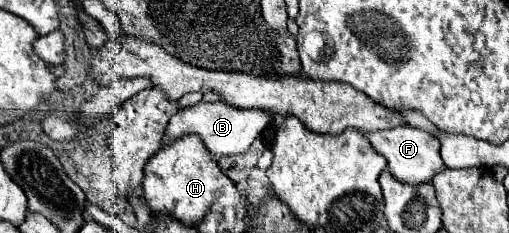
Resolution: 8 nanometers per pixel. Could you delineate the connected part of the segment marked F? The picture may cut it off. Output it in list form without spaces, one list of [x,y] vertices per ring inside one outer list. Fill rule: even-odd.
[[[400,125],[388,131],[374,131],[374,133],[364,133],[364,137],[370,141],[372,149],[376,149],[380,155],[386,157],[388,161],[388,171],[410,185],[418,185],[424,181],[432,181],[436,171],[444,169],[444,163],[440,159],[440,143],[426,133],[424,129],[414,129],[408,125]]]

